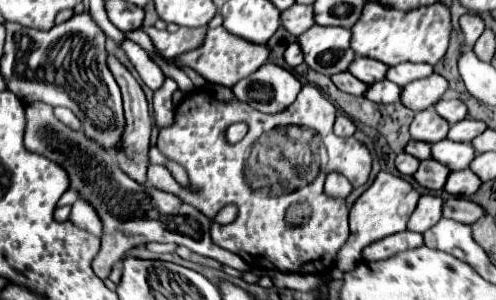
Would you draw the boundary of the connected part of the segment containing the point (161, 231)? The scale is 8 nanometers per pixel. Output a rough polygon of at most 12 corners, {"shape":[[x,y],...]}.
{"shape":[[47,103],[25,105],[25,149],[59,163],[103,223],[93,271],[123,249],[185,245],[237,271],[209,219],[125,175]]}

